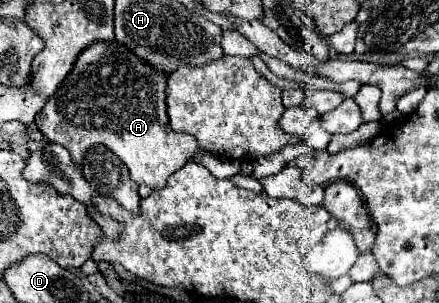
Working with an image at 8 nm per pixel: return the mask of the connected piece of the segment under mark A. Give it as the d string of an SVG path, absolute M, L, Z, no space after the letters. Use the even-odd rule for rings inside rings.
M115 40L95 42L79 54L69 78L37 114L37 126L47 140L65 146L79 166L85 150L101 142L131 168L131 178L137 184L163 188L175 170L197 154L207 154L193 136L173 134L169 128L165 110L167 78L167 74L145 66Z

